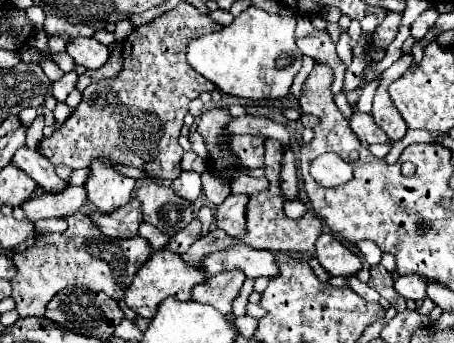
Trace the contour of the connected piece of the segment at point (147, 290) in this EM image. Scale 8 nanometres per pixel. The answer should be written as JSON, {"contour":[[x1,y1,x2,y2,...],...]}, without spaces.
{"contour":[[161,250,161,252,153,252,151,258,145,262,145,266,139,268,139,274,135,274,131,286,127,288,125,294,125,304,139,316,143,318,151,318,151,314,155,314,159,302,163,298,177,298,177,300,191,300,191,290,195,284,201,284,203,272,191,264,187,264,179,254,171,252,171,250]]}

